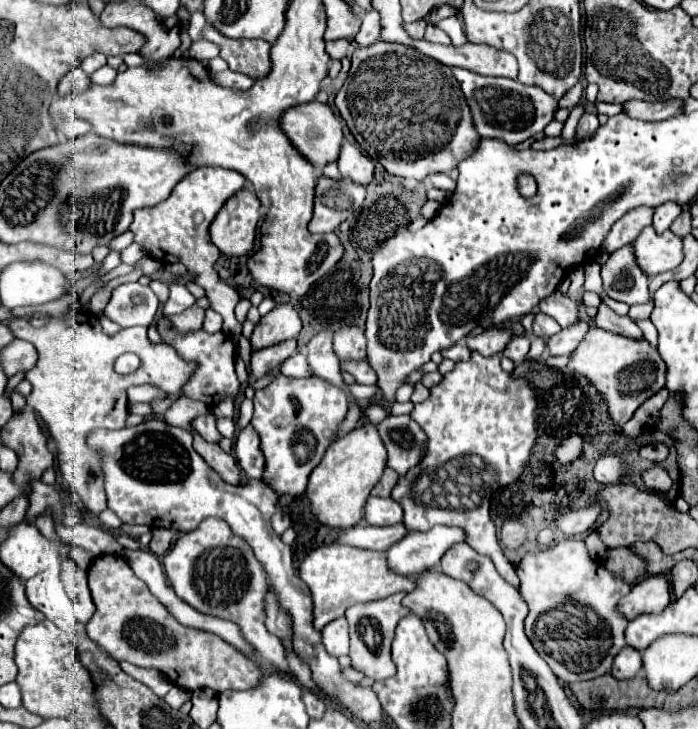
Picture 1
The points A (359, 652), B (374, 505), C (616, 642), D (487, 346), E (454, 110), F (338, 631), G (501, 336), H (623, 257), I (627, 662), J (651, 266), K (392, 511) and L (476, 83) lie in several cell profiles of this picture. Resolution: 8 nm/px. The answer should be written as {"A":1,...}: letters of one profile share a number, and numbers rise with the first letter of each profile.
{"A":1,"B":2,"C":3,"D":4,"E":5,"F":6,"G":4,"H":7,"I":8,"J":9,"K":2,"L":10}

